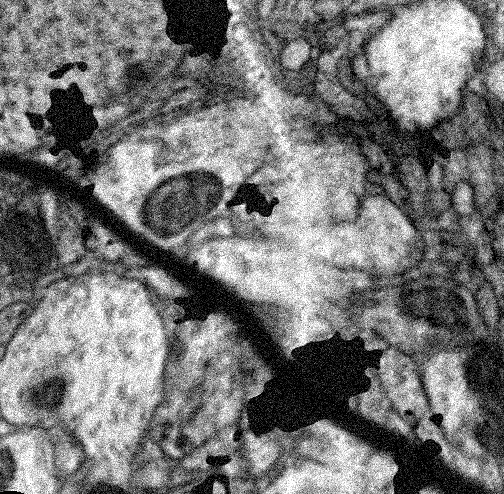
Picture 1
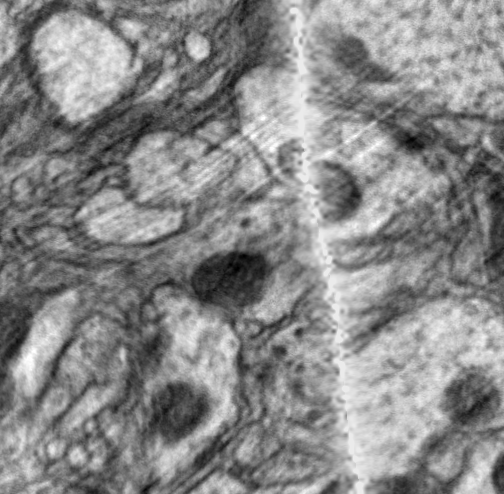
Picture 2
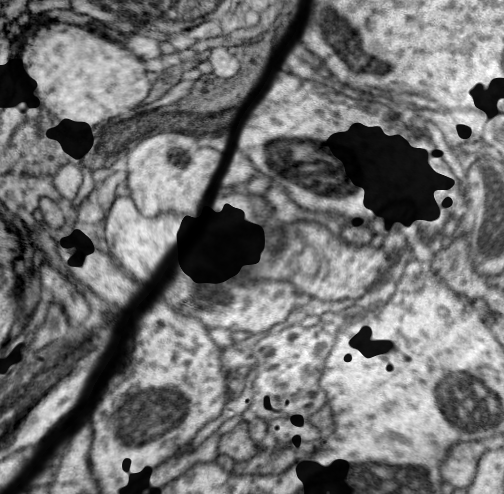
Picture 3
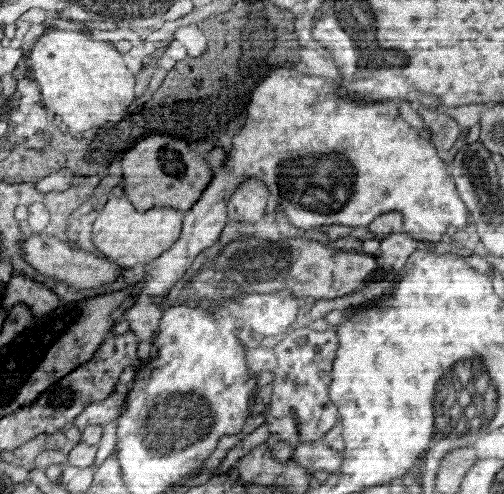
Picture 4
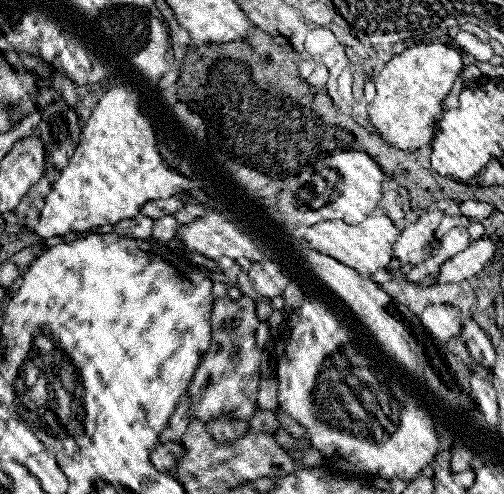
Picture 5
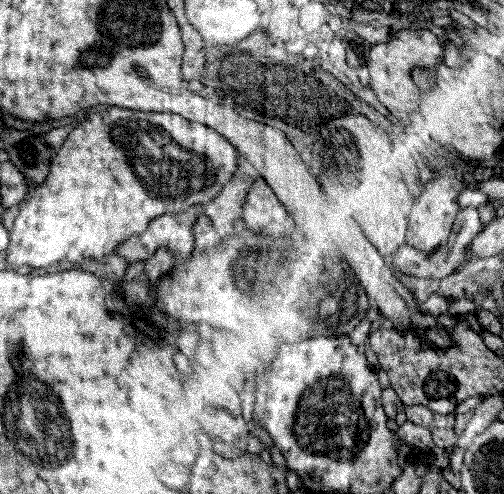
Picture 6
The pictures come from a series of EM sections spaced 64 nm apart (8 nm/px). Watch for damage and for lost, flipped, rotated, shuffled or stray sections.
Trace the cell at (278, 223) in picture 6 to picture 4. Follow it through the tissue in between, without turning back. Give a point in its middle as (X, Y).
(248, 203)

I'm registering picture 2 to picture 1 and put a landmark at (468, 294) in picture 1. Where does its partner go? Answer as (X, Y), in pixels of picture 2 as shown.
(27, 267)

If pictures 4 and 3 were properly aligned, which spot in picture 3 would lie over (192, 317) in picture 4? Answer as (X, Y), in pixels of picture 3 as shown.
(161, 313)

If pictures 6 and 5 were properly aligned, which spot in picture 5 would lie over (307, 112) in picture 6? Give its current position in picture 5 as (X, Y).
(288, 153)

